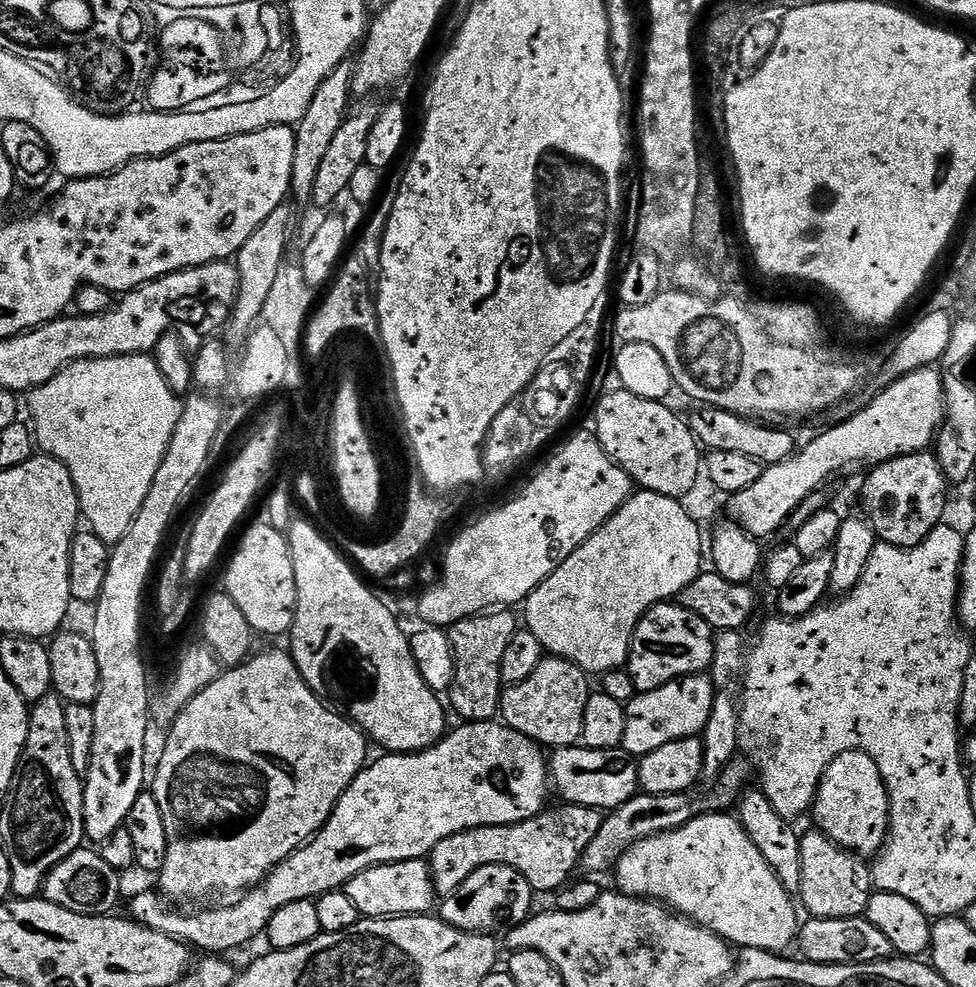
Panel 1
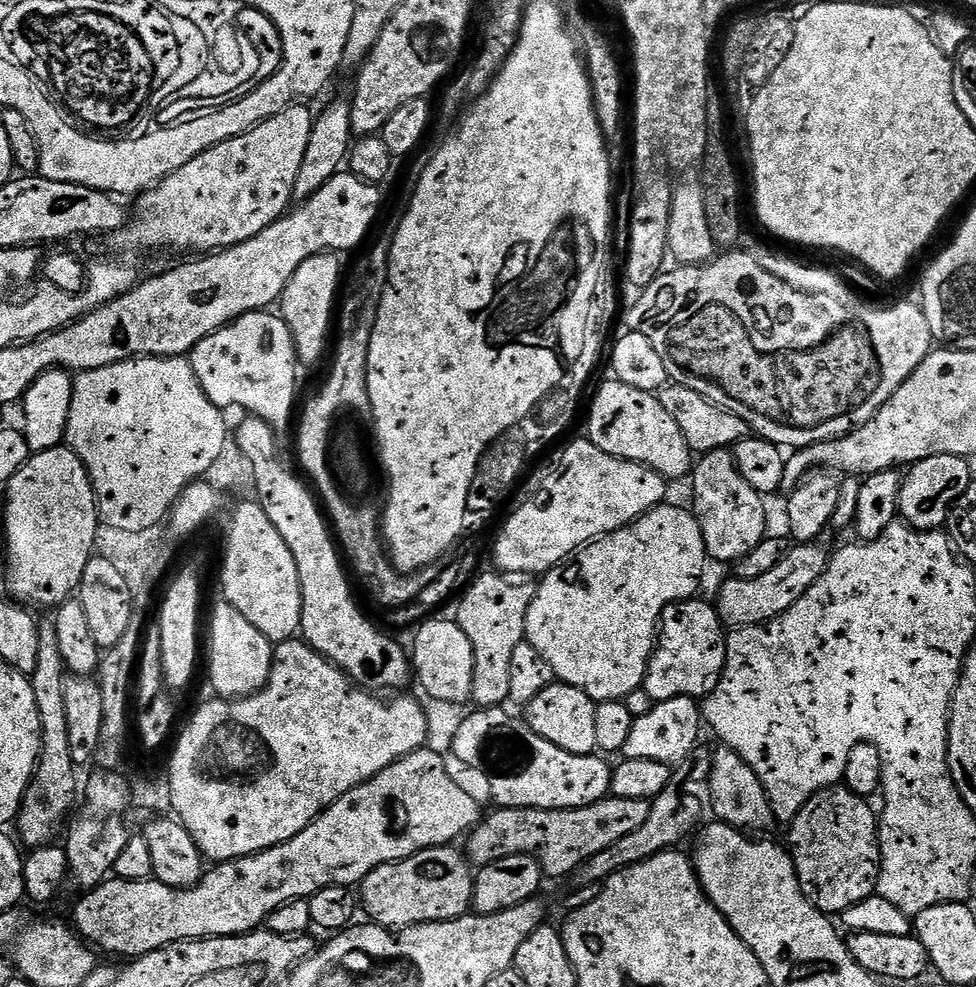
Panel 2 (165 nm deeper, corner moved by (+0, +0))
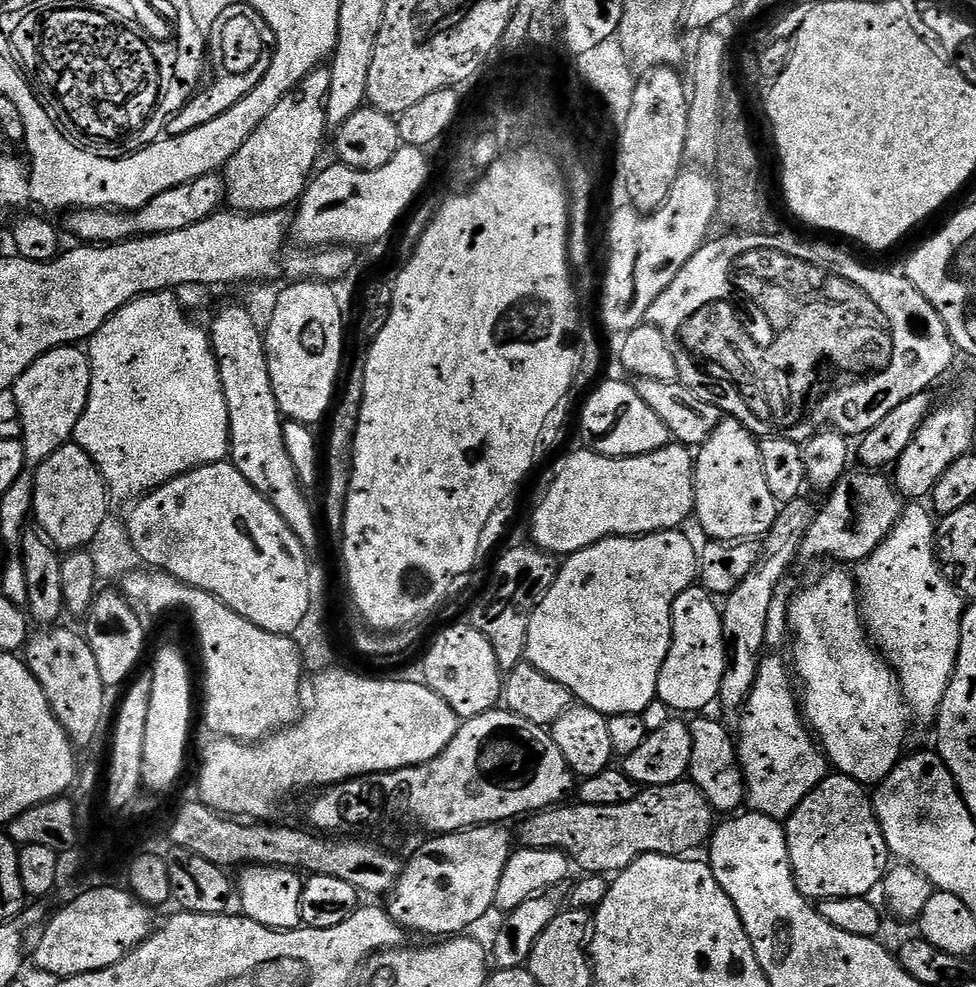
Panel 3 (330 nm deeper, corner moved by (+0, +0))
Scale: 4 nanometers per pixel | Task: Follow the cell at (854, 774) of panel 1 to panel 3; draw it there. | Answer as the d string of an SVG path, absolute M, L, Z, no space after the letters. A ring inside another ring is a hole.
M828 572L813 584L806 585L788 604L788 624L796 635L791 663L795 679L802 689L802 715L818 737L829 765L839 775L854 778L859 784L879 784L896 769L905 755L904 739L908 736L910 713L904 703L904 695L900 693L896 673L888 667L887 660L874 647L866 631L853 573Z

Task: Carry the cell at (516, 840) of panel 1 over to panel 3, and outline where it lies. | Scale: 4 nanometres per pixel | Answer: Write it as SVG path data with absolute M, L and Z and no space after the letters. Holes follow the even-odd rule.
M685 778L657 788L644 788L634 802L622 802L622 806L590 806L573 802L569 808L553 806L543 812L533 812L523 821L519 843L525 848L557 848L565 852L569 861L588 874L615 874L630 866L639 856L653 852L663 856L692 854L696 847L707 845L713 831L714 810L710 802L698 790L691 779Z

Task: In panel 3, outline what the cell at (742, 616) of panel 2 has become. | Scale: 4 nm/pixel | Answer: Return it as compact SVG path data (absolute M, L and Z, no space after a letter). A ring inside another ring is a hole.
M849 470L845 472L834 487L832 487L828 500L819 505L820 513L814 518L814 526L806 530L806 538L800 546L799 555L808 560L845 560L848 566L855 565L865 560L879 544L890 534L890 530L898 522L902 511L902 497L896 490L896 485L891 479L884 477L880 470Z

